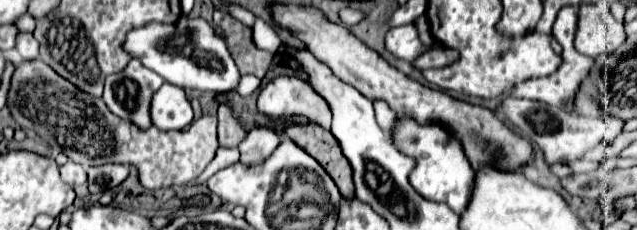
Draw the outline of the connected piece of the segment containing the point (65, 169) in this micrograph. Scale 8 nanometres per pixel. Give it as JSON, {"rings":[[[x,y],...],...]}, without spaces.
{"rings":[[[67,161],[60,167],[60,175],[67,185],[83,185],[87,181],[85,169],[73,161]]]}

